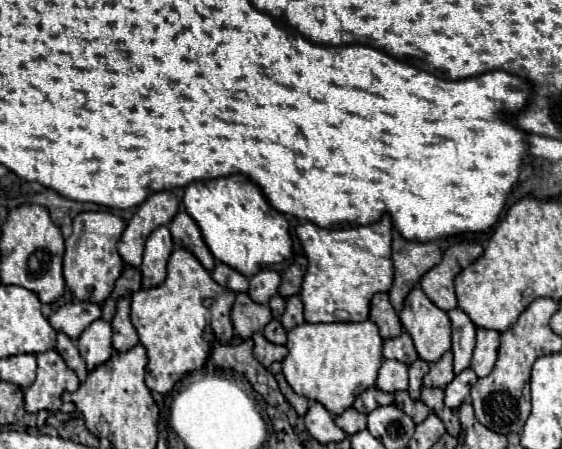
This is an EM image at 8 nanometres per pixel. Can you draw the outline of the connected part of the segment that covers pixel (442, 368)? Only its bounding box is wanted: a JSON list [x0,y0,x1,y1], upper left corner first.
[423,352,455,390]

